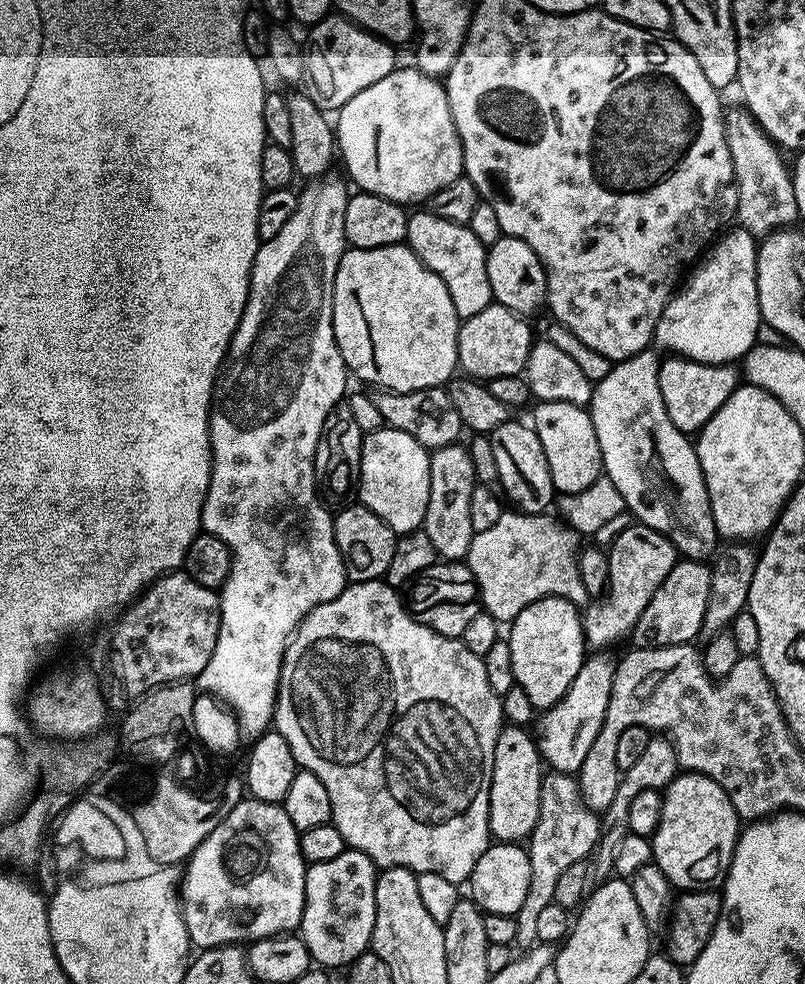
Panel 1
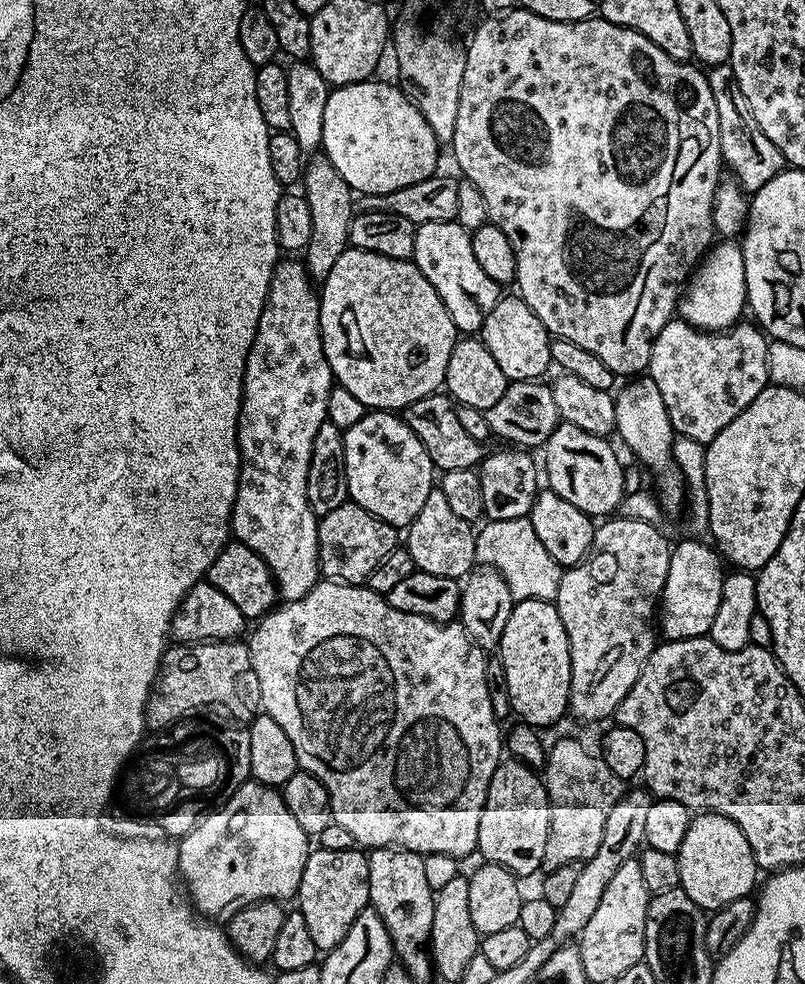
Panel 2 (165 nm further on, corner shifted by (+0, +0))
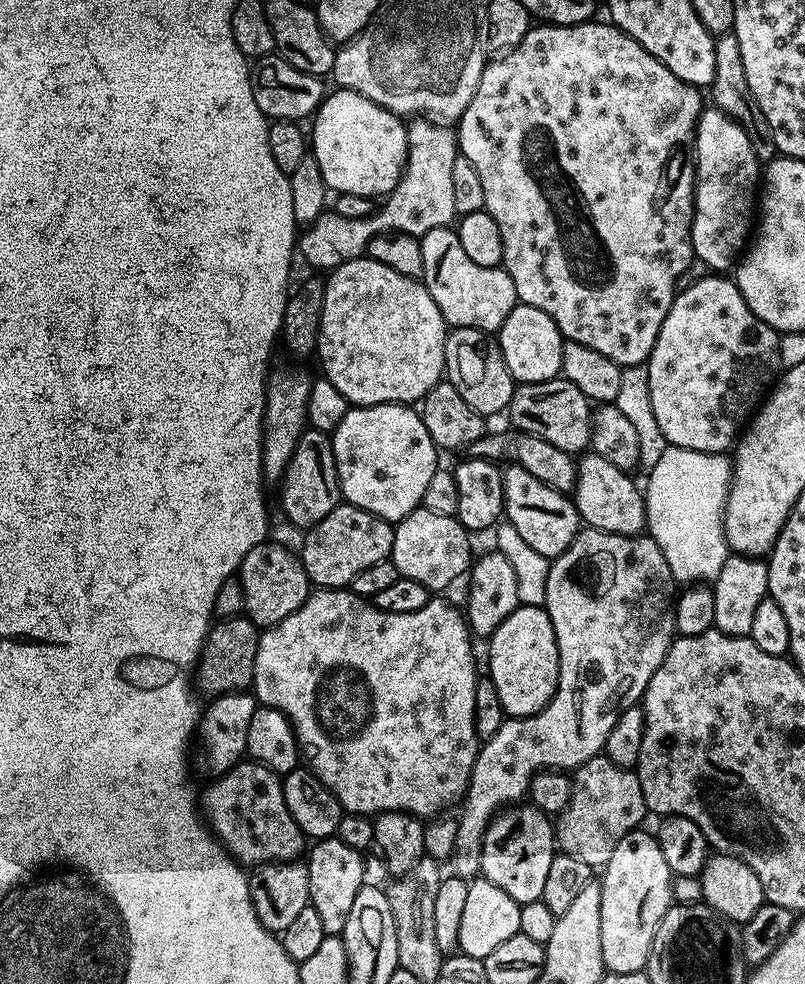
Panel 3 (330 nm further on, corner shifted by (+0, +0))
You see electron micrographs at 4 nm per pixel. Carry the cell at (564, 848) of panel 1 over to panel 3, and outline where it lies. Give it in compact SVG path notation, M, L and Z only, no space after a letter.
M601 754L590 758L571 773L572 789L566 810L555 817L555 847L563 855L586 862L593 870L607 864L614 846L627 832L635 832L646 817L648 807L640 778L631 768L619 768Z

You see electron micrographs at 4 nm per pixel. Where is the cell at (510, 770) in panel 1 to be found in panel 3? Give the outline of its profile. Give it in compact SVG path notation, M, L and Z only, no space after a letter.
M520 804L501 811L488 824L483 836L479 873L483 879L505 890L520 905L529 904L541 900L547 873L555 855L555 825L551 817L531 804Z

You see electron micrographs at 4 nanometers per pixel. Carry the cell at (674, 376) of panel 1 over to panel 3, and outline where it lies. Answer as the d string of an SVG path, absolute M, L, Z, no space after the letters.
M724 274L704 275L708 276L694 281L689 288L681 287L672 298L670 310L646 361L648 400L652 403L652 416L671 447L724 452L733 447L734 441L765 399L781 367L780 342L776 329L762 322L762 318L750 310L735 279Z

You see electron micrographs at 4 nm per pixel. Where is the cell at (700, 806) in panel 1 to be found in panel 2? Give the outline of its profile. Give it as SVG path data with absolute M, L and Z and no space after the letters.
M717 812L693 815L686 830L686 838L682 838L682 846L675 855L680 875L679 888L699 908L725 908L730 902L749 895L753 891L752 887L757 887L756 859L750 850L750 842L746 842L746 834L742 834L742 830L738 830L738 826L730 822L730 818Z

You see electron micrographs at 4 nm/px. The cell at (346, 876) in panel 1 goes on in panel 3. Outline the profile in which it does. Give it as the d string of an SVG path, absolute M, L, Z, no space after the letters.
M335 838L317 840L311 845L306 856L308 873L310 874L311 908L318 910L318 919L322 922L325 933L343 933L346 918L350 918L350 910L354 906L354 897L366 882L364 876L365 857L358 850L346 846L346 842Z

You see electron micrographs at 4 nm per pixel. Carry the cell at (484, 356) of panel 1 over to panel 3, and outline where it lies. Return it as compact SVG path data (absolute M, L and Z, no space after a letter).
M519 302L514 310L510 310L510 314L506 314L506 322L502 322L498 333L502 358L512 379L522 384L555 380L561 375L564 341L564 335L558 330L554 318L550 318L550 314L538 310L538 306L526 306Z

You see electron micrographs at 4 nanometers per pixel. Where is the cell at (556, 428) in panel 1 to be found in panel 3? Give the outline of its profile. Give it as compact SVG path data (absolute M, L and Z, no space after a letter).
M584 454L576 465L576 487L574 503L581 521L589 528L597 528L603 532L617 532L619 536L634 536L643 533L646 528L644 518L644 494L639 487L632 485L632 480L625 469L606 462L606 458L595 454Z

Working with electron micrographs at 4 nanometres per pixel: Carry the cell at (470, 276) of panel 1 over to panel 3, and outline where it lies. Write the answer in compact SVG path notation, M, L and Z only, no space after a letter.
M435 228L420 237L422 246L422 266L424 274L422 283L430 290L434 302L438 302L438 310L442 310L445 324L452 328L477 328L480 332L499 333L502 322L506 322L506 314L514 310L517 304L514 282L510 282L510 274L503 267L487 268L477 266L462 250L462 242L458 242L458 234L451 228Z

